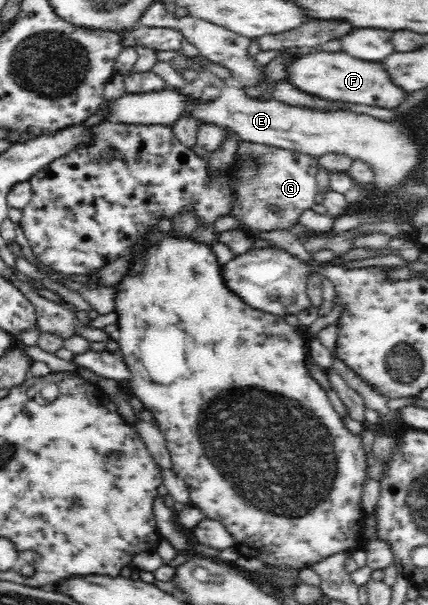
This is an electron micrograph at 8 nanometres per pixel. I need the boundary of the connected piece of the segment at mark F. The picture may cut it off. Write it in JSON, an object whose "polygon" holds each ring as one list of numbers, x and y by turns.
{"polygon":[[311,53,295,58,289,67,289,82,293,86,319,98,345,104,363,104,385,109,394,109,405,102,407,93,391,81,389,73,381,63,369,63,353,59,347,53]]}

